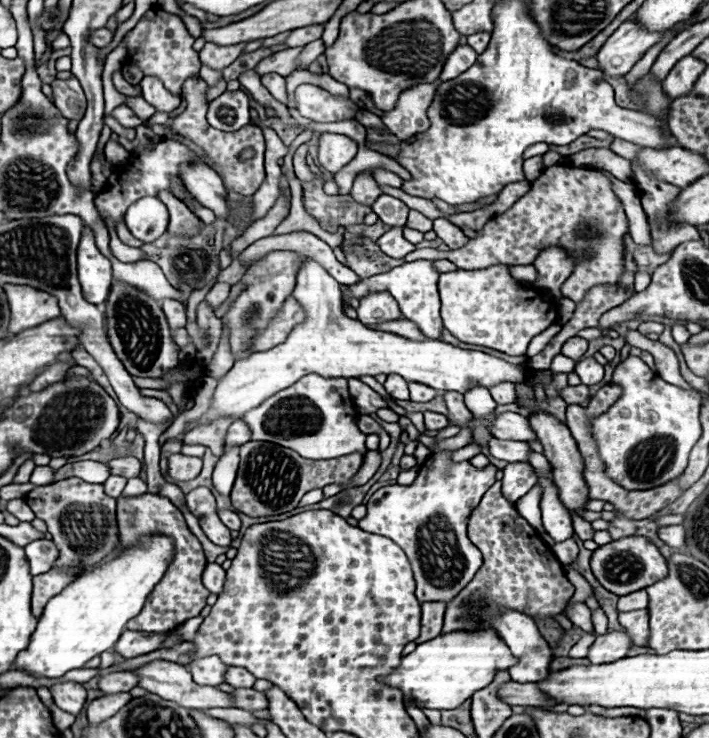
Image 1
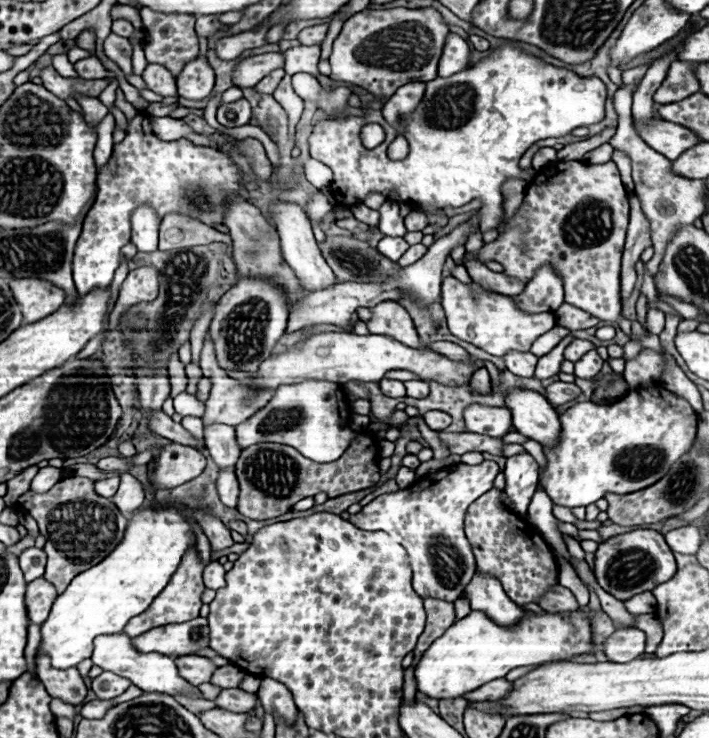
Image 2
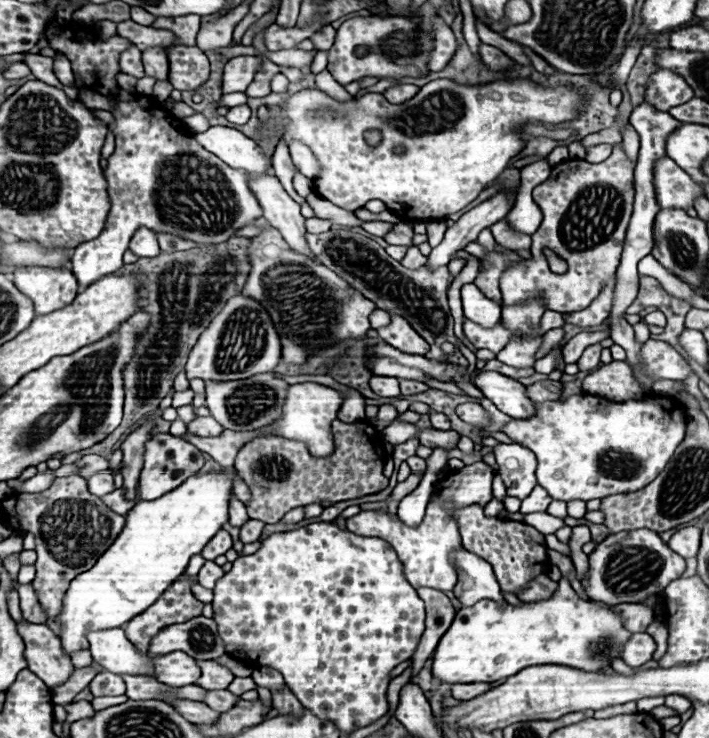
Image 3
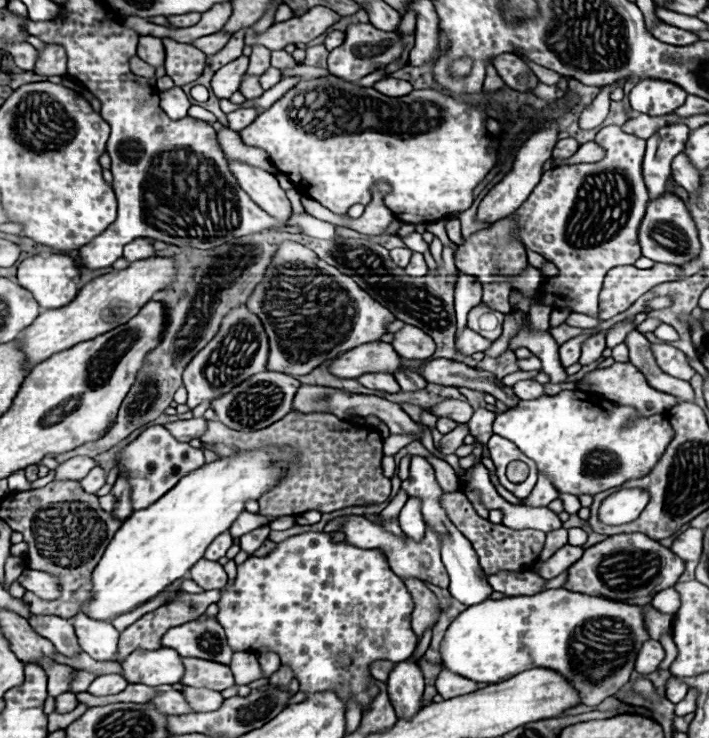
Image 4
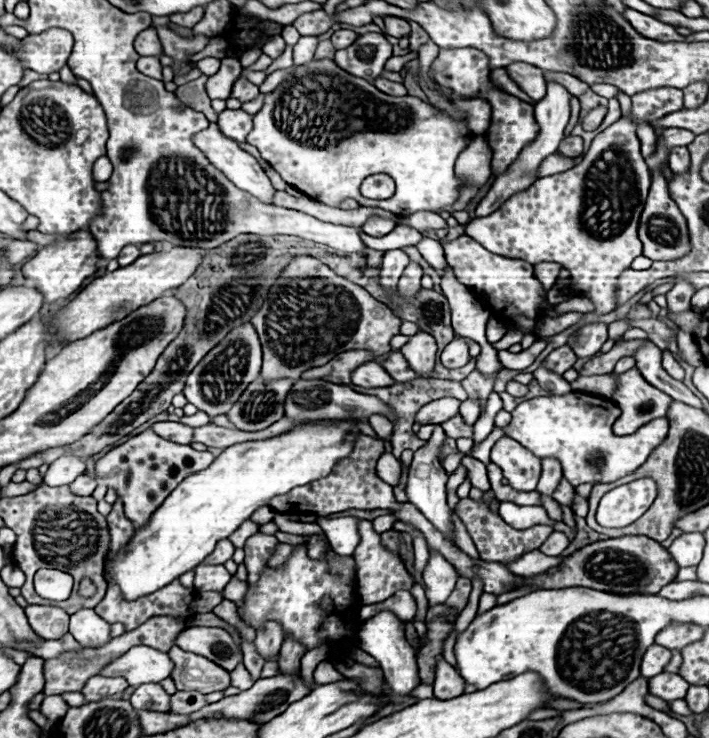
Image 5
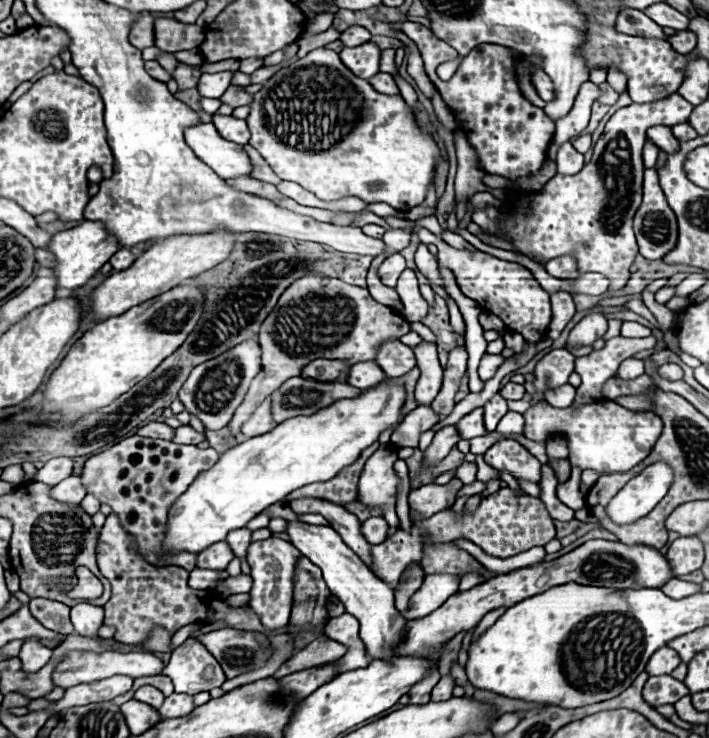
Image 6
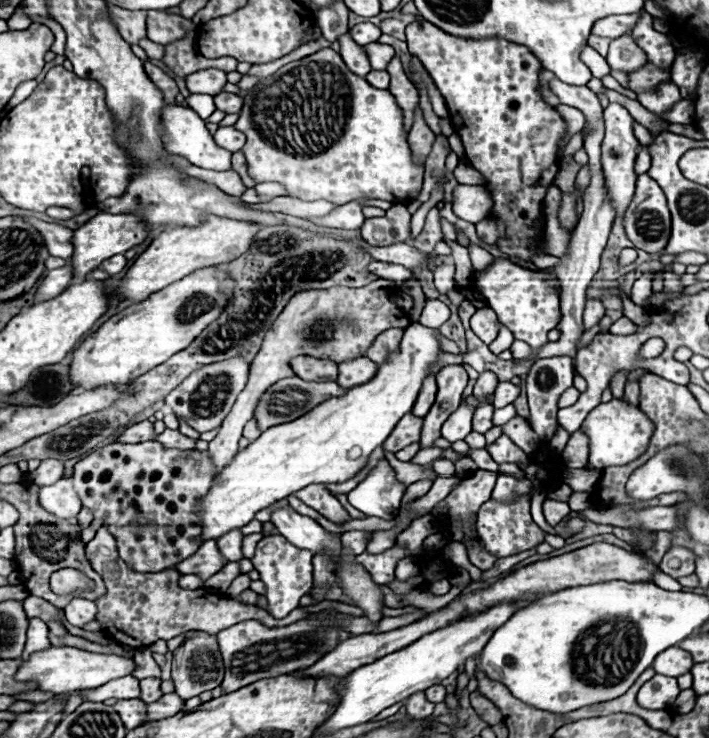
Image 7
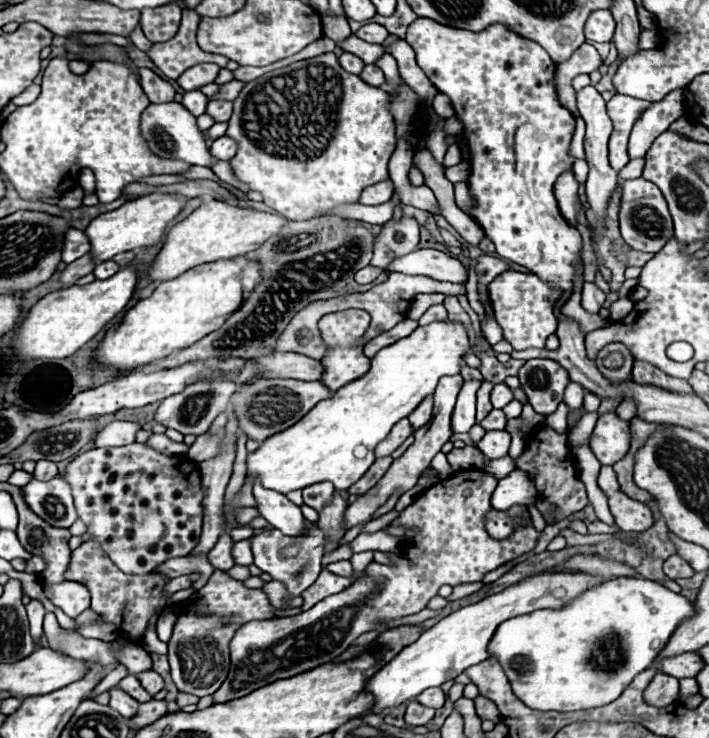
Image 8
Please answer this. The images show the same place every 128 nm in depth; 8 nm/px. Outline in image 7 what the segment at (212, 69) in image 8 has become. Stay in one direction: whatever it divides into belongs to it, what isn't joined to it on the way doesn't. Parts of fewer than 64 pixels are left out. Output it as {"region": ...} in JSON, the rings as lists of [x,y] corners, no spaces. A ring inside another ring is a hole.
{"region":[[[200,70],[186,76],[186,86],[192,94],[210,94],[216,96],[226,86],[226,72],[222,70]]]}

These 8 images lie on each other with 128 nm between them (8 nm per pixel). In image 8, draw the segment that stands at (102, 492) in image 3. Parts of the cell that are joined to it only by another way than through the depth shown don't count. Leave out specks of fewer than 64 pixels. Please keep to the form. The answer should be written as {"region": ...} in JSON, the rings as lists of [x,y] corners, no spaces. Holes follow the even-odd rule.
{"region":[[[60,476],[48,482],[32,480],[22,488],[22,492],[32,512],[36,512],[52,526],[70,528],[72,522],[78,518],[74,500],[72,500],[72,490],[68,482]]]}

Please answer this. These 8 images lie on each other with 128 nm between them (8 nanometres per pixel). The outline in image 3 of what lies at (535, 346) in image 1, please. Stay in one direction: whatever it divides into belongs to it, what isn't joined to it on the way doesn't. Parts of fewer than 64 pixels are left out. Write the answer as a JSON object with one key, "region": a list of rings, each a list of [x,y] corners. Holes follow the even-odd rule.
{"region":[[[562,328],[548,330],[548,332],[544,334],[544,338],[542,338],[542,346],[540,346],[540,350],[536,352],[536,359],[546,356],[546,354],[548,354],[548,350],[552,350],[554,346],[558,346],[562,338],[564,338],[564,330],[562,330]]]}

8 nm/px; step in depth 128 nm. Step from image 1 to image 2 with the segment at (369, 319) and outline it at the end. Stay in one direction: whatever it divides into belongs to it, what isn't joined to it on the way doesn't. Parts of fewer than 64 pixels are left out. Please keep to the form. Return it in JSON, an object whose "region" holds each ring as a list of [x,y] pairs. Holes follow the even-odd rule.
{"region":[[[384,300],[372,306],[370,312],[372,312],[372,318],[366,322],[366,326],[372,334],[390,336],[410,348],[420,346],[420,338],[416,334],[414,322],[410,314],[404,310],[404,306],[400,306],[394,300]]]}

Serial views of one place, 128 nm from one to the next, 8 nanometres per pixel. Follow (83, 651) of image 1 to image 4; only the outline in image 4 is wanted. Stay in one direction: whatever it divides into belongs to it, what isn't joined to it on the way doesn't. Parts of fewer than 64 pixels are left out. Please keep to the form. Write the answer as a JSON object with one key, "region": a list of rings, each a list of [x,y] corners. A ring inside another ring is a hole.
{"region":[[[276,448],[246,450],[220,458],[184,476],[146,510],[134,510],[114,534],[96,572],[92,572],[90,598],[80,606],[80,612],[100,622],[112,622],[120,614],[132,612],[136,606],[158,596],[204,558],[210,542],[232,526],[246,500],[258,500],[280,480],[288,458],[288,452]]]}

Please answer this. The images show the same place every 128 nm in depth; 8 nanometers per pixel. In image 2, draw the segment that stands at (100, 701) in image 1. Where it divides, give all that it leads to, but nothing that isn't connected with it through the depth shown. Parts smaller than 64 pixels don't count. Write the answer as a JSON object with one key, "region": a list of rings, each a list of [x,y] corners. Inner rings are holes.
{"region":[[[92,700],[88,704],[82,704],[82,710],[80,710],[80,716],[82,718],[88,718],[88,720],[100,720],[104,718],[104,714],[114,706],[114,700],[108,700],[108,702],[100,702],[100,700]]]}

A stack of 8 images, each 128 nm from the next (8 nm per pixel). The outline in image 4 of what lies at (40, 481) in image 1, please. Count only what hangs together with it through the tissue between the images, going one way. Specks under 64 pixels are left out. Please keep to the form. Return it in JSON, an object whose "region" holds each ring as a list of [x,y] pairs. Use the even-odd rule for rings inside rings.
{"region":[[[20,470],[20,472],[16,472],[16,474],[12,474],[12,476],[8,478],[8,488],[10,488],[10,492],[30,490],[30,482],[26,480],[26,476],[24,476],[24,470]]]}

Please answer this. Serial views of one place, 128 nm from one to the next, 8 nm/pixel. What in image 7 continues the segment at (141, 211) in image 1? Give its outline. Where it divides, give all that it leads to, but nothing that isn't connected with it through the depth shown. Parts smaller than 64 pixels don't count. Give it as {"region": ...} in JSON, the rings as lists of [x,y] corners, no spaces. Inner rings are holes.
{"region":[[[118,254],[118,256],[112,256],[112,258],[108,258],[104,264],[100,264],[100,268],[102,270],[106,270],[108,274],[116,274],[116,272],[120,272],[124,266],[126,266],[126,258],[124,258],[124,254]]]}

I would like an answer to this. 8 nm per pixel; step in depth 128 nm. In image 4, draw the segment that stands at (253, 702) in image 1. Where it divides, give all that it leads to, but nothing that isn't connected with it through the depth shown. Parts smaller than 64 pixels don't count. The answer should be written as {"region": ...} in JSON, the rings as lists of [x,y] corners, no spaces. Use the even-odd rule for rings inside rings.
{"region":[[[186,688],[184,698],[188,700],[188,704],[192,706],[194,712],[212,712],[218,710],[224,702],[222,694],[216,694],[216,690],[194,690],[194,688]]]}

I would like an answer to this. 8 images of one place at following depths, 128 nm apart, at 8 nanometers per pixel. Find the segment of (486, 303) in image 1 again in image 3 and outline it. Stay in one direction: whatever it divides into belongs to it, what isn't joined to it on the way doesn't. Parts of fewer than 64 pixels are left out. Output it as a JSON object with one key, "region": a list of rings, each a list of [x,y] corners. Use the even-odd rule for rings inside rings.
{"region":[[[546,310],[542,320],[540,320],[540,326],[538,326],[538,334],[546,334],[548,330],[552,328],[562,328],[564,326],[564,320],[562,320],[562,314],[560,312],[554,312],[554,310]],[[464,318],[464,336],[480,350],[480,348],[488,348],[490,352],[498,354],[512,338],[514,338],[514,332],[508,330],[502,322],[498,322],[494,328],[484,328],[468,318]]]}

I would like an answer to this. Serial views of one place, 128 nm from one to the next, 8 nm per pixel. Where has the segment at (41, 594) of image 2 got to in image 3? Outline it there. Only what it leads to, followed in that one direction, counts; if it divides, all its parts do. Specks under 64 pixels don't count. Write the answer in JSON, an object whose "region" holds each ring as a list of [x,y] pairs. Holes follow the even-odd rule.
{"region":[[[20,584],[18,586],[18,594],[20,594],[20,608],[22,608],[22,616],[30,622],[30,624],[46,624],[48,616],[44,614],[38,596],[34,592],[32,584]]]}

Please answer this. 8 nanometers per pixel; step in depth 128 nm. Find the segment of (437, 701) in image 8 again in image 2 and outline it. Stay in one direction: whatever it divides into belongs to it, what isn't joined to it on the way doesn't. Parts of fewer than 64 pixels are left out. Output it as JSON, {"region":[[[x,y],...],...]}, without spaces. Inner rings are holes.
{"region":[[[496,678],[494,682],[488,682],[470,694],[464,694],[464,698],[470,702],[484,702],[484,700],[496,702],[496,700],[506,698],[510,692],[512,692],[512,682],[504,678]]]}

